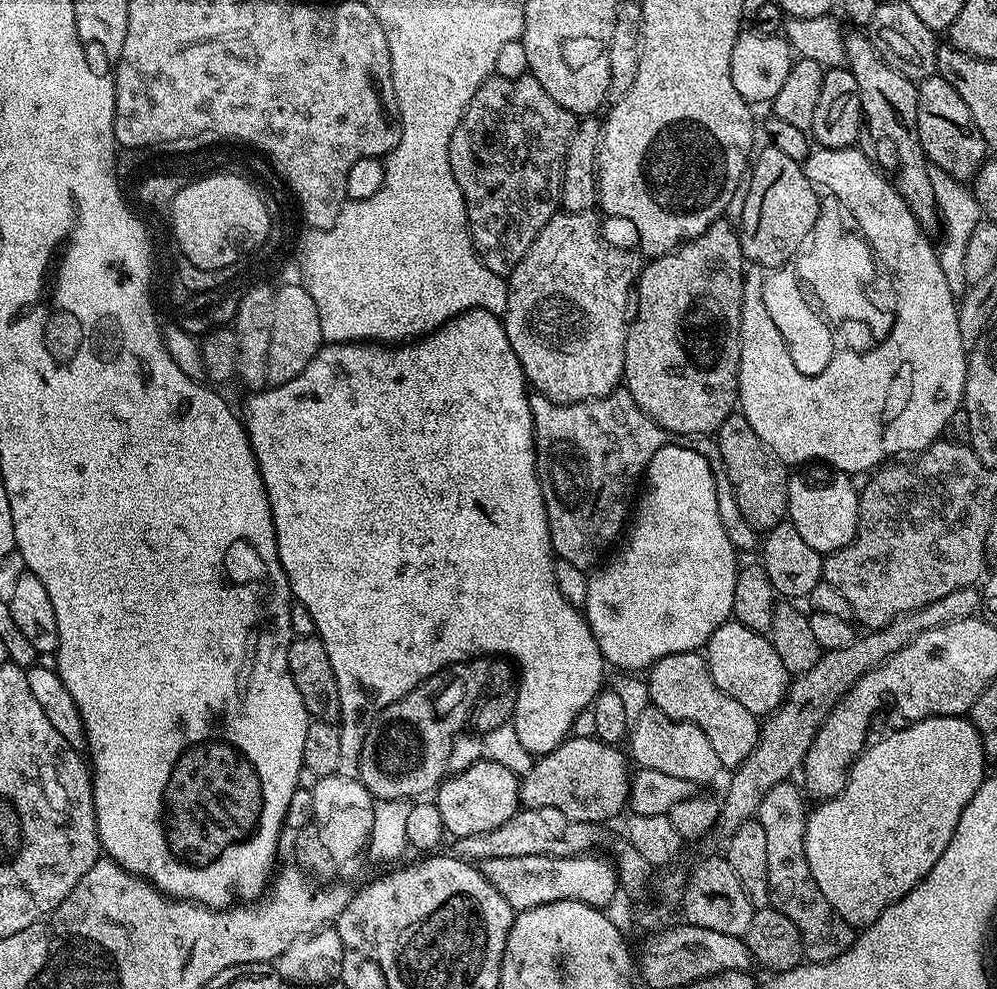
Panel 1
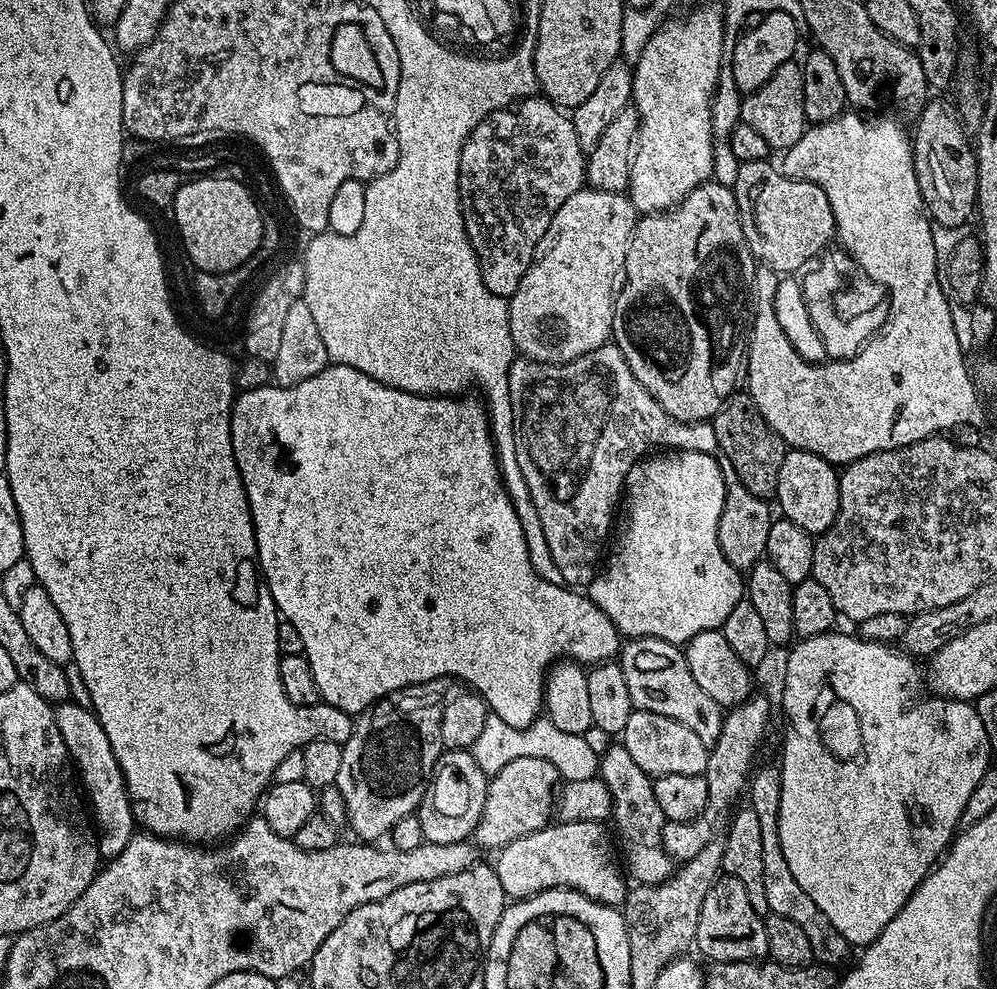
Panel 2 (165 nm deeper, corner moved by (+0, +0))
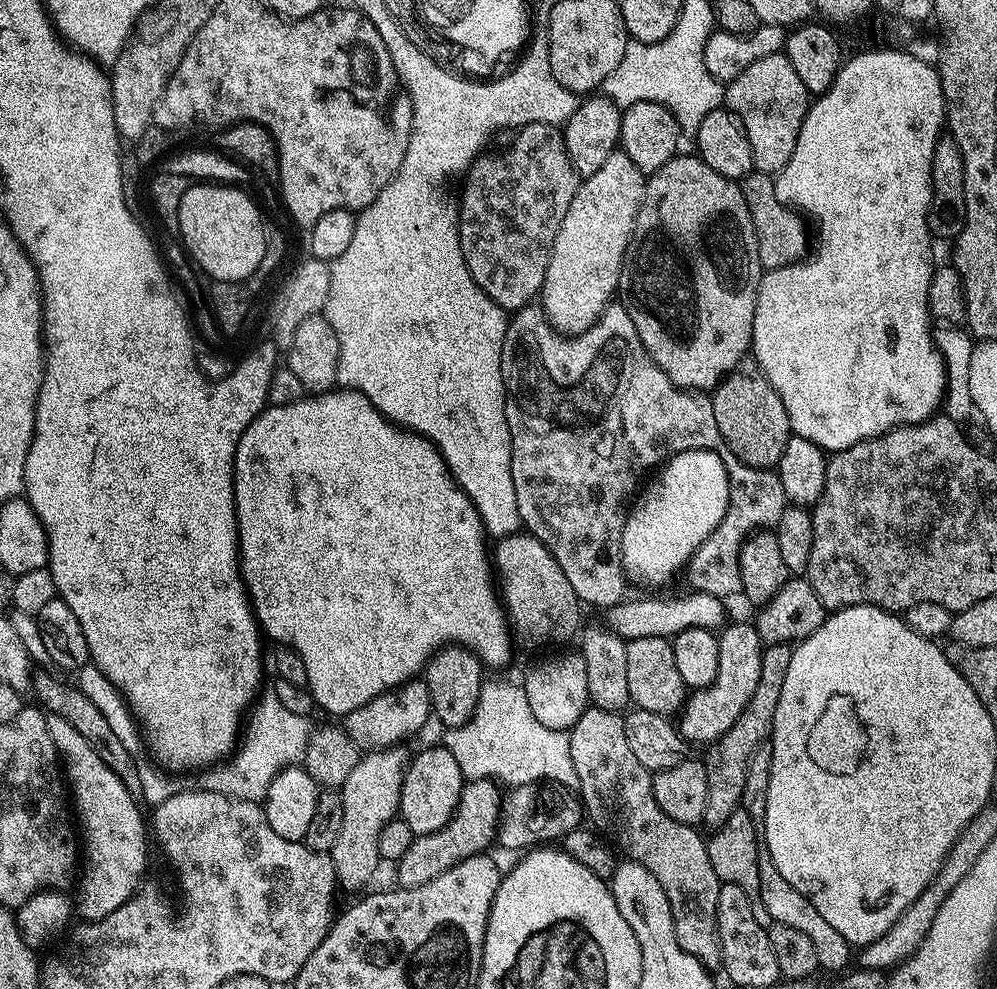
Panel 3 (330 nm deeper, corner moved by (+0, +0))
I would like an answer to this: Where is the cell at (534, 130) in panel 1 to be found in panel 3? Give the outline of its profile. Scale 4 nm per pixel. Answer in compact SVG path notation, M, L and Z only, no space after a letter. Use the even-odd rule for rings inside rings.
M526 124L513 136L516 137L505 152L497 156L481 155L467 169L468 181L458 203L460 245L466 266L476 285L508 314L529 307L539 297L558 226L562 226L562 218L566 218L566 210L578 187L576 169L566 154L564 134L557 125Z

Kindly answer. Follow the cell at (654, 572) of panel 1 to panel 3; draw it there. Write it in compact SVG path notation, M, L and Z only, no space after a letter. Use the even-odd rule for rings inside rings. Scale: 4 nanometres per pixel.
M688 448L675 453L651 480L652 485L648 489L645 487L629 507L628 521L624 523L620 539L620 553L624 573L633 583L658 586L666 583L679 569L681 571L698 546L706 542L714 526L722 522L728 505L728 479L726 466L722 466L718 454Z

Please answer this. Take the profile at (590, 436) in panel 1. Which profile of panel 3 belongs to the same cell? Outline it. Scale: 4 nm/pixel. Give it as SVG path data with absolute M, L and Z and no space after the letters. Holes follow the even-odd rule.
M619 302L609 303L604 313L586 331L570 337L557 332L544 319L539 307L521 308L509 319L506 338L502 342L502 378L504 379L506 422L510 426L510 446L512 447L510 470L514 474L514 494L518 497L520 523L531 535L538 537L544 543L550 550L550 554L554 554L558 566L562 566L562 574L566 574L566 579L569 580L570 587L573 588L576 597L580 599L581 605L593 604L596 608L607 610L616 604L620 604L629 595L630 580L624 573L623 558L620 553L620 539L622 538L624 523L628 521L630 501L637 495L638 489L641 487L640 479L644 475L647 477L653 469L663 465L669 453L684 452L688 448L710 450L714 454L718 454L718 458L722 458L722 466L726 466L726 478L728 479L728 505L726 506L726 514L722 514L722 522L718 522L718 526L714 526L714 530L708 535L706 542L702 542L702 546L698 546L698 550L688 560L686 565L686 573L688 572L687 587L694 592L714 594L721 598L739 597L741 595L742 570L740 569L740 555L742 554L742 546L755 532L775 529L778 518L782 518L782 510L789 507L786 490L782 490L780 473L770 468L746 466L746 462L742 462L737 458L734 450L730 450L730 446L726 446L722 434L718 434L718 422L714 418L711 395L697 394L691 390L674 386L674 382L670 382L670 378L666 378L666 374L662 374L660 367L652 361L650 354L642 346L642 342L638 338L638 330L634 330L634 322L630 322L630 314L626 314L623 304Z

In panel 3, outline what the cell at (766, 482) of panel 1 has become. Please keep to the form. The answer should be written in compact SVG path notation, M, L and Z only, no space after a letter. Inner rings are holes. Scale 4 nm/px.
M755 359L741 360L738 367L716 385L711 397L718 434L722 434L726 446L730 446L746 466L775 469L786 450L786 442L794 433L782 398L778 398Z

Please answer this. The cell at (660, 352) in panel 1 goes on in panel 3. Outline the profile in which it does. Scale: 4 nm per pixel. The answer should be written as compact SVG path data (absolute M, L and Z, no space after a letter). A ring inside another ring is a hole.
M677 154L667 160L656 172L647 177L644 186L644 197L636 215L636 225L624 255L624 262L620 265L620 286L618 289L619 303L624 305L626 314L630 314L630 322L634 322L634 330L638 330L638 338L642 346L650 354L650 358L660 367L662 374L674 382L674 386L691 390L697 394L707 393L715 389L724 377L735 370L740 361L749 355L752 346L752 331L754 330L754 306L760 285L762 269L758 258L758 242L754 222L750 218L750 210L746 206L743 187L737 181L718 174L702 162L699 156Z

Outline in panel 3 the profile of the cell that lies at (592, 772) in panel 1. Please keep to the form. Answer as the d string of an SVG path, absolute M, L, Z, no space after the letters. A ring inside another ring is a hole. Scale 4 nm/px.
M468 780L450 822L442 826L442 830L434 830L434 834L415 837L410 850L402 854L395 865L395 883L401 888L426 886L426 882L438 878L438 874L446 874L450 866L458 866L458 862L466 858L481 855L487 849L484 847L496 840L496 825L500 819L502 799L502 792L499 790L501 791L495 780Z

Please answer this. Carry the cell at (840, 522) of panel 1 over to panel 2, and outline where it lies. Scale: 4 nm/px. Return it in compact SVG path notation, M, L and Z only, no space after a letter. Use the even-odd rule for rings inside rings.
M801 448L785 451L782 470L778 470L778 490L774 497L780 503L783 519L802 526L802 530L819 534L832 525L838 514L840 478L837 469L818 454Z

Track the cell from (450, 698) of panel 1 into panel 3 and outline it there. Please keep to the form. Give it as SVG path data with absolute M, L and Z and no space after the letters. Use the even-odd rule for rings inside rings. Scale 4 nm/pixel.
M404 746L369 751L350 770L344 787L339 789L342 798L342 830L330 853L339 887L348 892L359 893L372 880L376 867L382 864L378 854L378 837L386 822L397 819L400 811L402 782L408 769L410 752Z

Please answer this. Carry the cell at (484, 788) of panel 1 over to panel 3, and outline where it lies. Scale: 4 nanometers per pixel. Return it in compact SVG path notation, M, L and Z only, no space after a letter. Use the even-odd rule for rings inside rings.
M437 746L422 749L408 762L408 769L402 782L399 819L404 820L406 826L410 826L413 837L434 834L434 830L442 830L442 826L446 826L456 813L465 783L466 777L448 748Z

